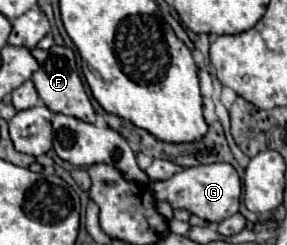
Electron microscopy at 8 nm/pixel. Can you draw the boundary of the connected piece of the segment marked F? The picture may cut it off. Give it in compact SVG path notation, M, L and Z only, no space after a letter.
M53 45L49 51L41 51L41 49L33 49L33 55L39 61L39 69L37 73L33 73L33 83L35 89L39 93L39 97L43 99L43 103L55 111L55 113L63 113L63 115L73 115L81 121L87 123L95 123L95 109L85 93L85 87L81 83L79 71L77 71L77 61L75 61L75 53L67 47L59 47Z

